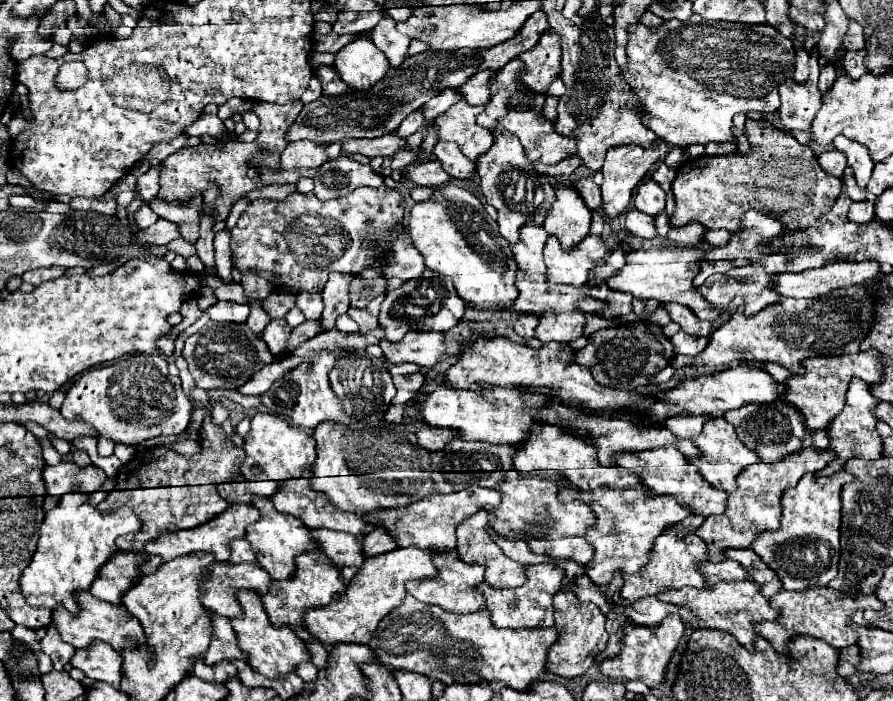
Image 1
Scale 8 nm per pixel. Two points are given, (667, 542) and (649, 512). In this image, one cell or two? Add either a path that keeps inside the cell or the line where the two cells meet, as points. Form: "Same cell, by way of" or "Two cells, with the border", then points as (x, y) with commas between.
Two cells, with the border (621, 574), (633, 575), (634, 573), (641, 572), (650, 562), (650, 553), (653, 552), (654, 541), (667, 528), (681, 523), (692, 513)

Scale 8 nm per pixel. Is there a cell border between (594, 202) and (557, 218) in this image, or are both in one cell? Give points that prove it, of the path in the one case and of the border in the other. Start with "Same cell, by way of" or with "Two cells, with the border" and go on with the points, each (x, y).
Two cells, with the border (571, 184), (572, 187), (581, 195), (581, 198), (583, 198), (583, 200), (585, 201), (587, 208), (589, 208), (589, 210), (592, 211)

